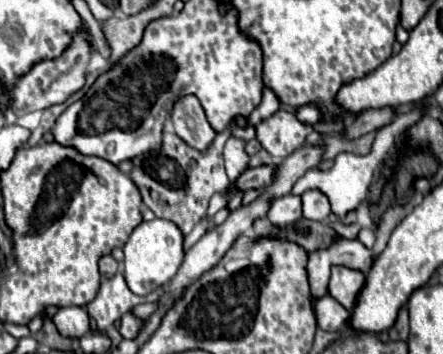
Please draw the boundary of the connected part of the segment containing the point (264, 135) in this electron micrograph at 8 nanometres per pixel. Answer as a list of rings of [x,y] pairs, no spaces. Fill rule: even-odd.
[[[277,110],[273,116],[257,124],[255,132],[261,146],[273,156],[275,162],[279,162],[305,144],[307,134],[313,132],[313,126],[299,122],[295,114],[287,110]]]

